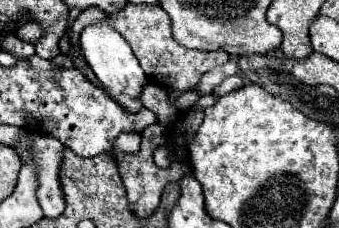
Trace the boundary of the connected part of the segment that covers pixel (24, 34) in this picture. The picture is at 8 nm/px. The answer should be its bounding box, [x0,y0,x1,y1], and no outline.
[17,20,43,44]

